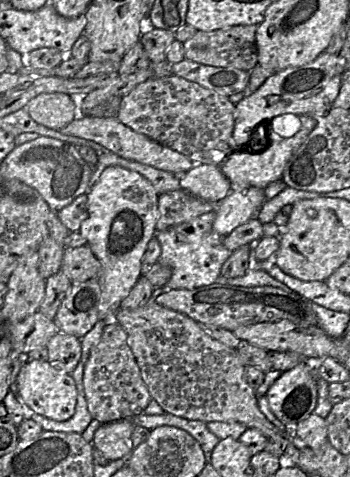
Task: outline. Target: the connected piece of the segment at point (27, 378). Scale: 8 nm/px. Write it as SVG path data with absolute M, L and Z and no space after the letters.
M30 360L16 378L17 394L35 413L56 421L65 421L73 416L77 403L77 388L71 373L49 361Z

